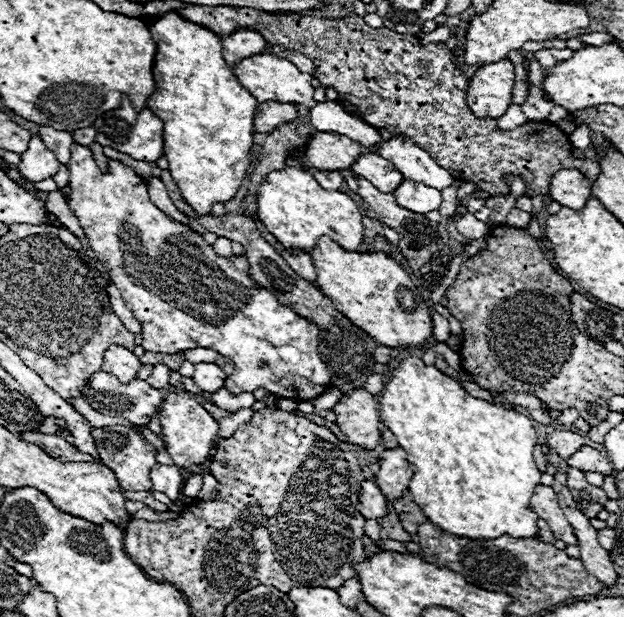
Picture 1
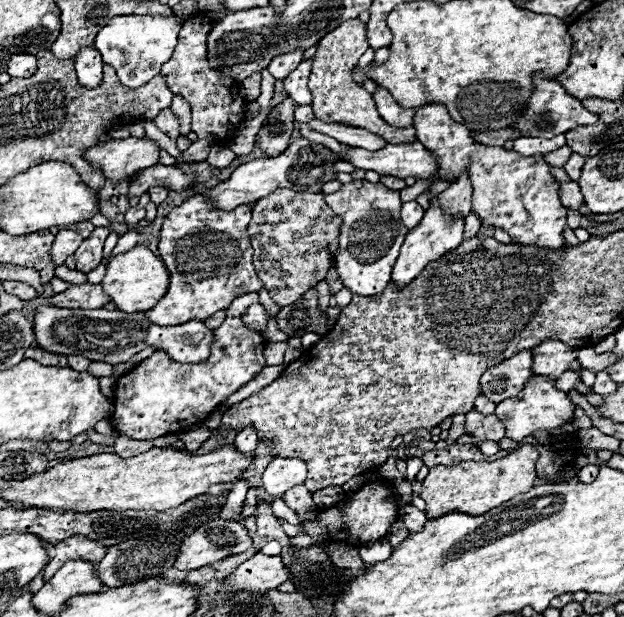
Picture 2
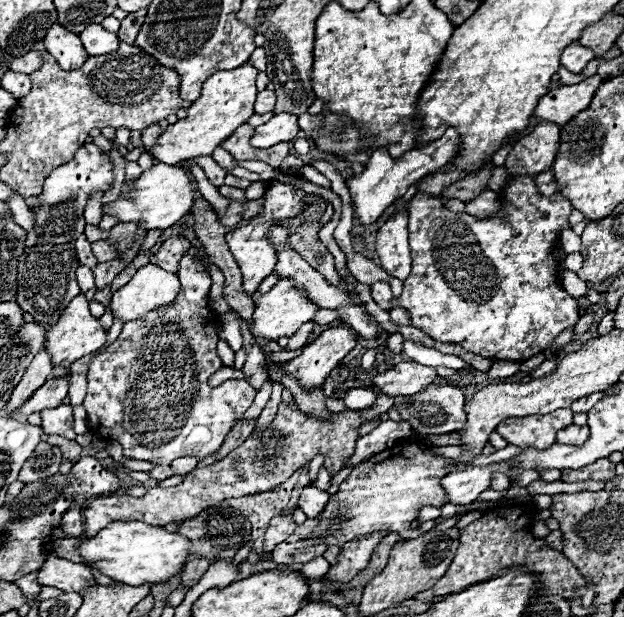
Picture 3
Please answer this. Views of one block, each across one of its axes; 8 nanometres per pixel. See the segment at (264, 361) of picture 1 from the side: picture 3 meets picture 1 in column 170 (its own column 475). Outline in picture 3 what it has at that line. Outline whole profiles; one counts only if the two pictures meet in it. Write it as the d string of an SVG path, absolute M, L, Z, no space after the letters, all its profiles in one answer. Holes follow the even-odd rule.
M520 176L506 184L500 204L502 210L498 216L478 220L464 212L450 212L436 198L416 194L408 202L412 272L404 282L402 294L394 300L394 306L404 306L410 312L412 324L438 342L458 344L468 352L492 360L520 362L544 352L562 330L572 328L578 322L578 302L560 288L556 260L552 258L554 240L558 240L562 228L568 228L572 204L560 194L548 198L540 196L534 178Z

